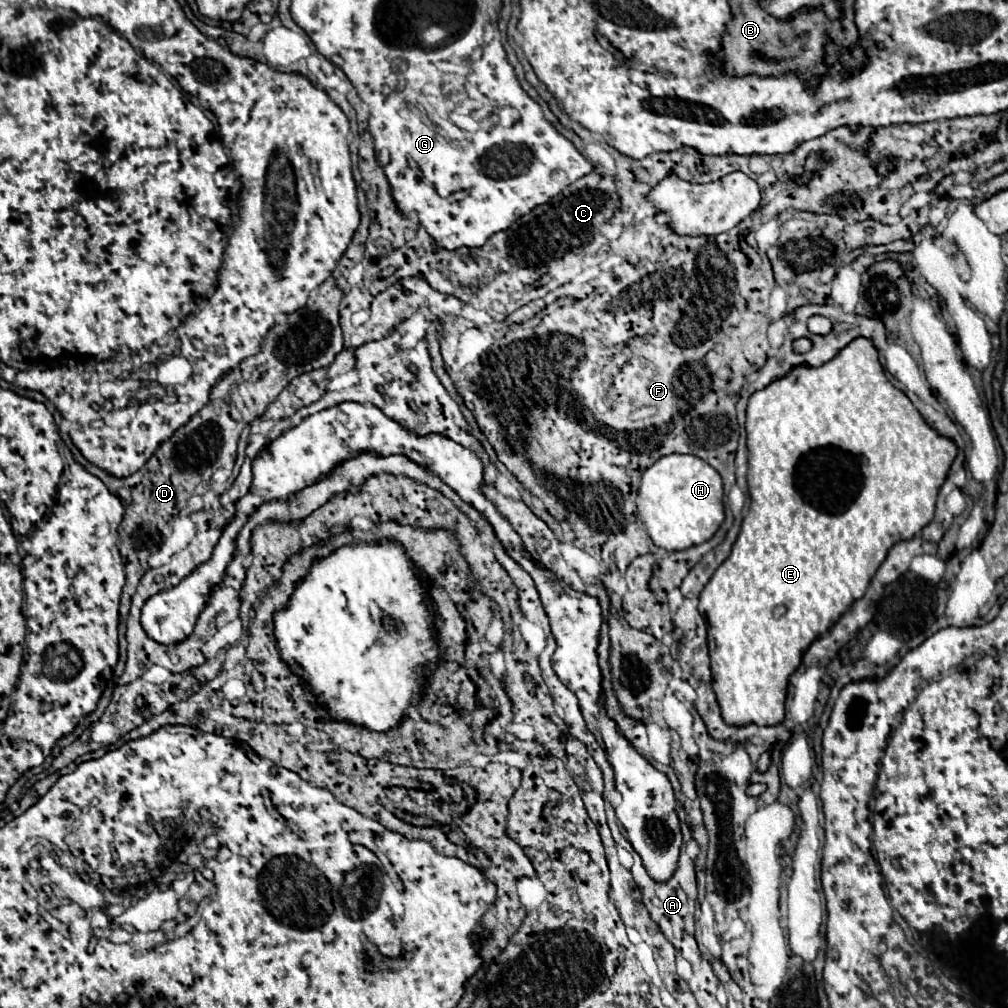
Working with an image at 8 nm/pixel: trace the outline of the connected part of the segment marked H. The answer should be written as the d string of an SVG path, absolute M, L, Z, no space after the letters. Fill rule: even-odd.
M663 456L643 472L637 494L637 510L655 546L665 550L687 550L703 544L719 530L725 518L721 476L697 456Z

